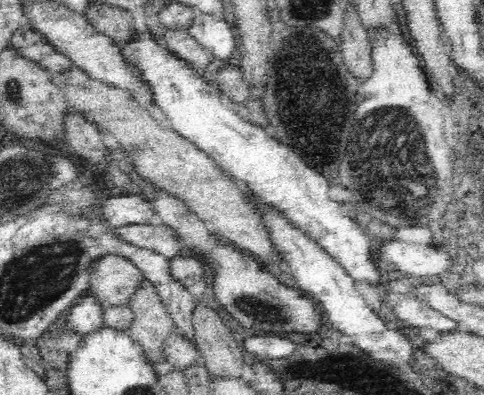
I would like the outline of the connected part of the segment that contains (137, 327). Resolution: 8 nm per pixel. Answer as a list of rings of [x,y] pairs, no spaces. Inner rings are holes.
[[[145,279],[128,303],[135,314],[135,320],[128,328],[132,339],[142,345],[151,363],[162,362],[165,360],[165,340],[175,328],[174,319],[170,316],[162,297],[156,287]]]

